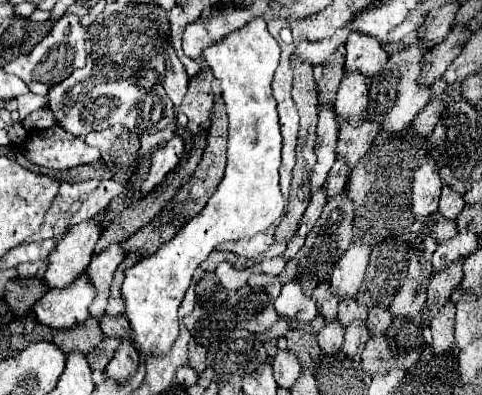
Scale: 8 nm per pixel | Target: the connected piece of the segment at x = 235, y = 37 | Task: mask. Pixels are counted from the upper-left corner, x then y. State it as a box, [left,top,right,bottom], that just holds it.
[121,19,285,355]

